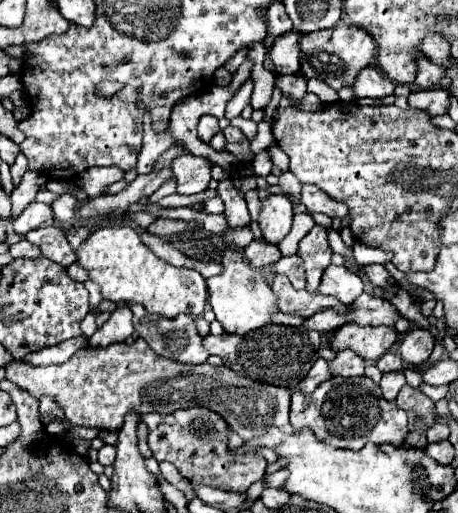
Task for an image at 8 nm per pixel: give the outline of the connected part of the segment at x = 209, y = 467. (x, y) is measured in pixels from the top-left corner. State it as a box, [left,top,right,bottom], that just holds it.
[142,409,266,493]

